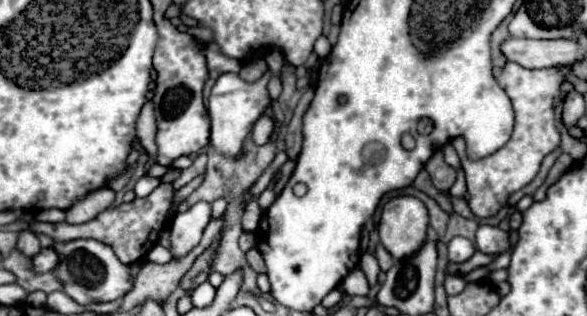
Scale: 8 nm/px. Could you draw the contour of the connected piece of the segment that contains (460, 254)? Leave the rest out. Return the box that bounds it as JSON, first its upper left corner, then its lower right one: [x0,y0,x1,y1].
[448,236,476,262]

